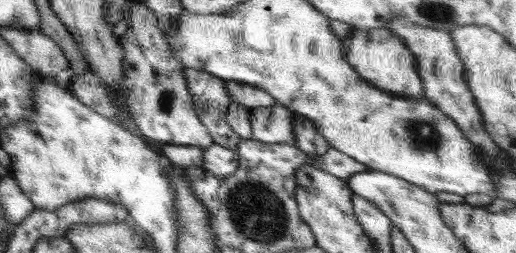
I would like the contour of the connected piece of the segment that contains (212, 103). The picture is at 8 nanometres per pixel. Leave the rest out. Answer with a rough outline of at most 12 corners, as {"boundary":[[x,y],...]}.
{"boundary":[[184,68],[200,122],[214,143],[238,150],[227,123],[226,81]]}

